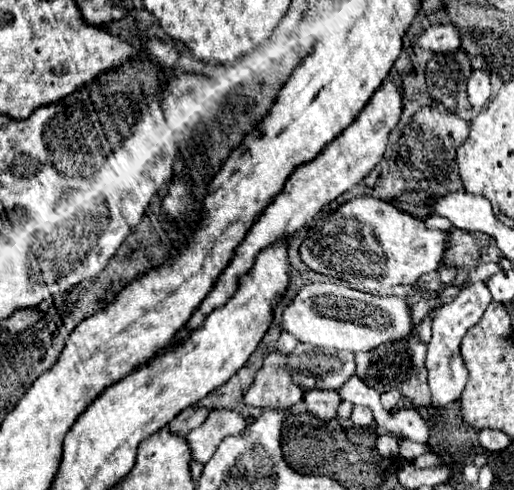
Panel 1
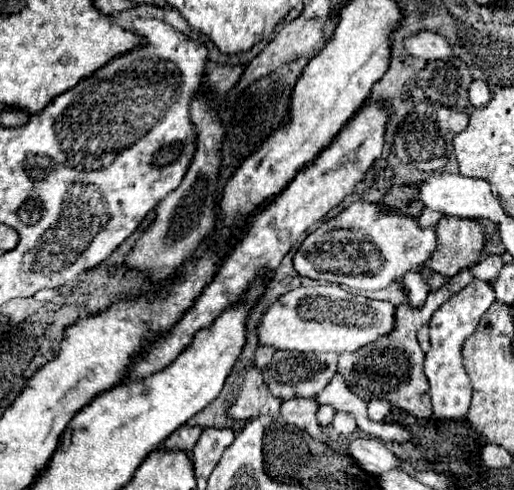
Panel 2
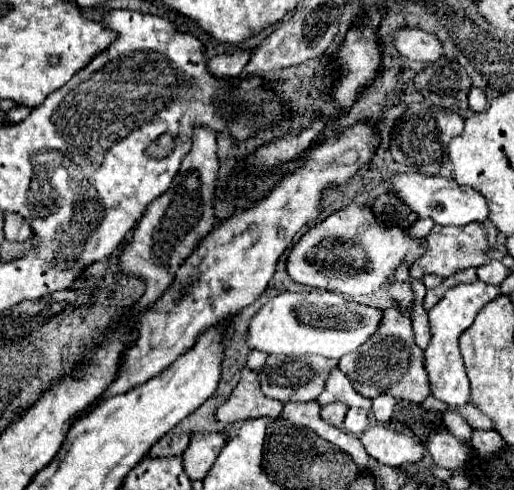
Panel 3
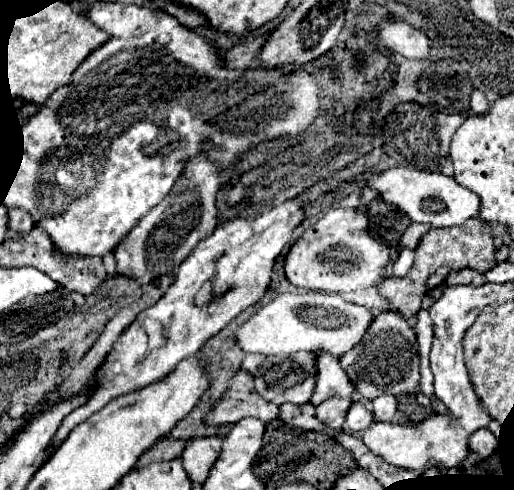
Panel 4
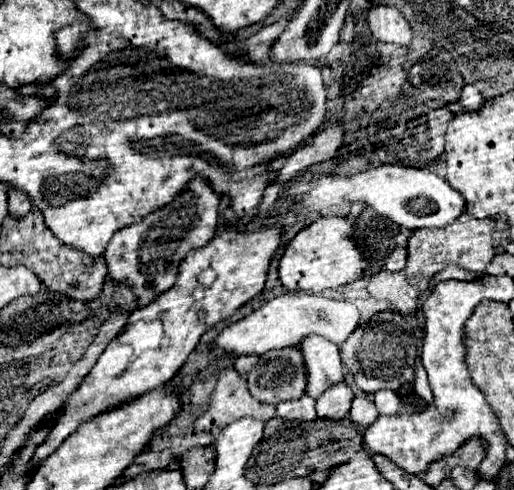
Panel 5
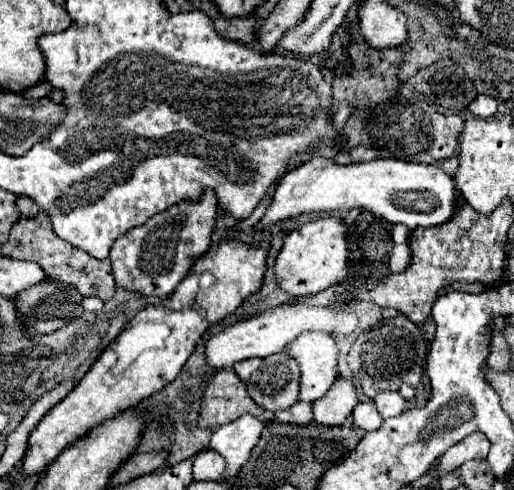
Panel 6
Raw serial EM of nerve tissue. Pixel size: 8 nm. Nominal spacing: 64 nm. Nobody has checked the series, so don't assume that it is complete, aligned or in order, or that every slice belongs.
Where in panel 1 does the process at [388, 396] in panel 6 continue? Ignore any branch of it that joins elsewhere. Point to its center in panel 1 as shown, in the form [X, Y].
[388, 400]

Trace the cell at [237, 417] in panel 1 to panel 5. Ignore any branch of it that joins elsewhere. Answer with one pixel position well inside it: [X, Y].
[198, 466]

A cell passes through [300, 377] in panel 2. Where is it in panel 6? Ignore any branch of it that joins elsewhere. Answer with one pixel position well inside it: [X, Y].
[276, 387]

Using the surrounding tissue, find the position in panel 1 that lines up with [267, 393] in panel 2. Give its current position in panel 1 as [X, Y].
[283, 384]

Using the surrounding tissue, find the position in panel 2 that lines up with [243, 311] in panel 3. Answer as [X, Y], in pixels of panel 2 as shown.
[244, 314]

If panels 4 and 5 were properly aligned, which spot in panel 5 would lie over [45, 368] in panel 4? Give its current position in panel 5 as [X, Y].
[39, 372]

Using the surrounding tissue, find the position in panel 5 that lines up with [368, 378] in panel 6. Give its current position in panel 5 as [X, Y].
[366, 372]

